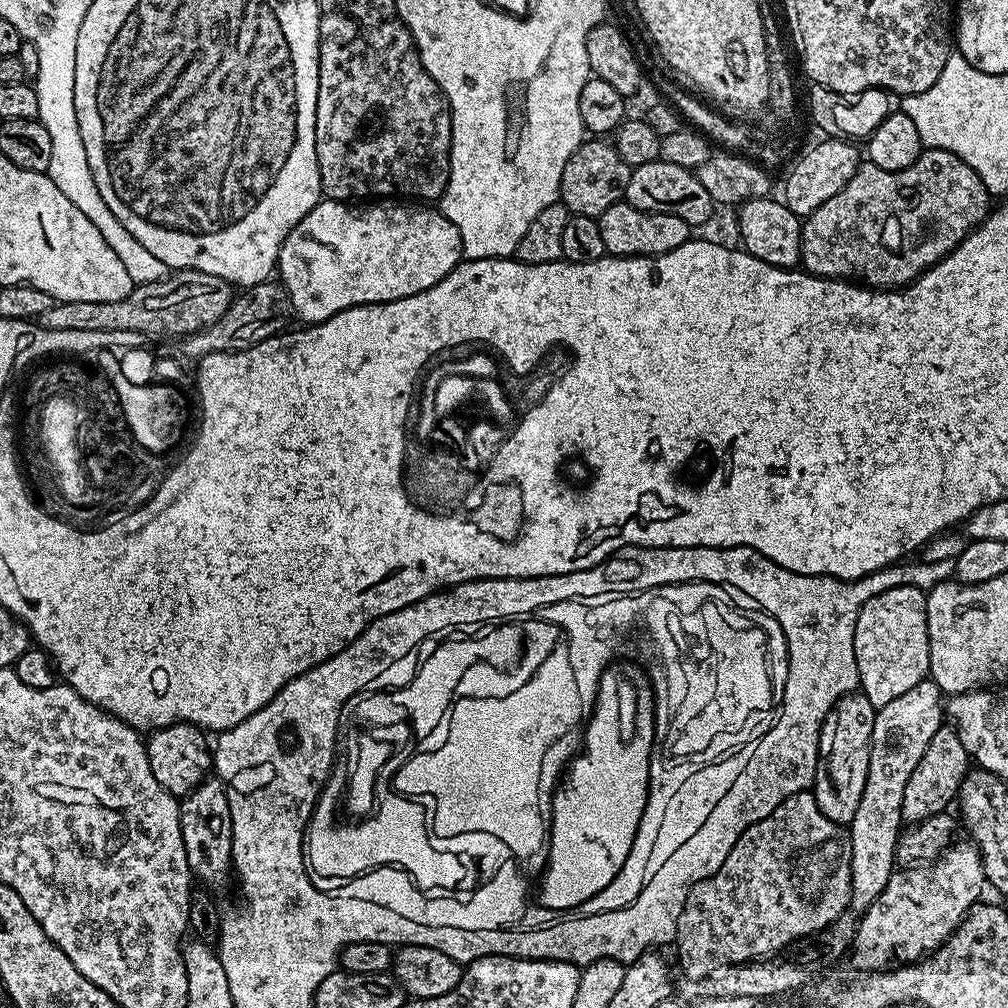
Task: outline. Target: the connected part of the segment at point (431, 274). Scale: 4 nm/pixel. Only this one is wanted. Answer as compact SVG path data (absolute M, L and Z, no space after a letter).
M321 202L313 206L310 214L306 214L306 218L302 218L302 222L298 222L298 226L294 226L294 230L290 230L290 234L286 238L286 242L280 251L280 259L278 261L278 280L284 285L284 289L288 292L288 304L301 316L305 325L321 324L323 320L328 320L335 314L353 306L362 306L363 304L385 304L386 302L394 302L398 298L406 298L413 296L419 292L430 290L430 286L434 286L438 282L442 282L442 278L446 278L446 274L450 274L450 270L454 270L457 264L461 263L462 253L460 251L460 235L458 234L458 226L454 226L454 222L450 222L450 218L446 218L444 213L439 210L433 212L423 212L423 207L412 206L416 208L407 208L404 202L372 202L369 208L360 208L364 206L353 206L348 202Z

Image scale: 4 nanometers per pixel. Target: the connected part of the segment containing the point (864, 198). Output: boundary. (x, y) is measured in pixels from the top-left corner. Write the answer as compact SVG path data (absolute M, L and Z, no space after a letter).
M930 148L921 151L918 159L906 166L906 170L897 172L882 170L882 166L870 162L861 163L854 178L850 178L834 198L826 198L818 210L803 217L800 264L803 271L825 276L828 280L867 281L872 288L899 290L952 253L988 217L988 200L990 194L982 178L978 178L958 154L950 154L950 150Z

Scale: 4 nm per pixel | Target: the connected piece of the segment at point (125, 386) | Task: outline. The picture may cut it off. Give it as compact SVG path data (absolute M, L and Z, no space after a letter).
M104 346L100 354L100 364L104 371L105 381L121 398L125 412L131 421L131 428L136 436L140 437L143 444L156 451L163 451L173 445L179 437L183 415L190 411L187 397L176 388L168 385L168 382L141 382L139 385L129 383L126 374L121 373L118 366L119 357L111 347Z

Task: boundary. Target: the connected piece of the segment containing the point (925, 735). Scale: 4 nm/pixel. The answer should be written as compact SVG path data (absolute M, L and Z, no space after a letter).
M927 678L911 687L906 694L899 695L894 702L882 706L876 713L874 734L870 746L870 770L866 774L866 790L862 790L862 802L858 802L858 810L850 825L850 908L853 913L863 914L873 902L886 890L896 863L896 844L900 841L902 831L902 794L906 791L906 782L910 782L910 774L914 774L914 766L926 754L926 746L930 746L930 738L938 734L938 730L946 720L946 704L942 699L940 687Z

